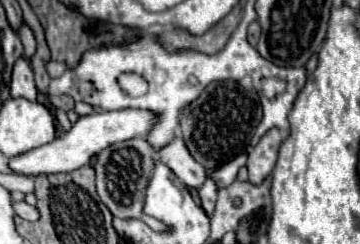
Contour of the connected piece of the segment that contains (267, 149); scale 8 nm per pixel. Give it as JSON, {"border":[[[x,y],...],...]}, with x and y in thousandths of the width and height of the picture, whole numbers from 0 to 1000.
{"border":[[[756,525],[728,557],[728,574],[706,607],[689,615],[683,689],[689,689],[694,754],[706,762],[728,754],[728,738],[739,738],[739,721],[761,697],[772,607],[778,607],[778,549],[772,549],[772,525]]]}

